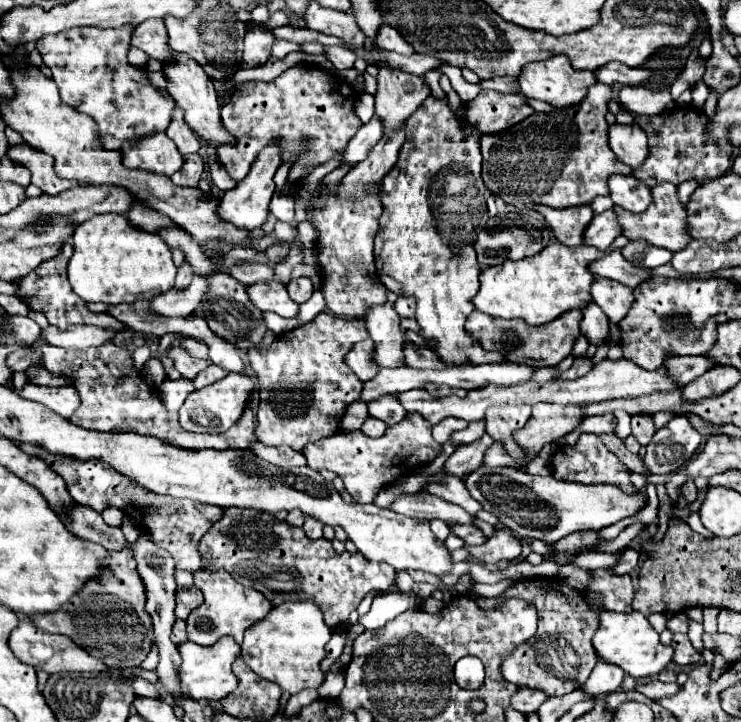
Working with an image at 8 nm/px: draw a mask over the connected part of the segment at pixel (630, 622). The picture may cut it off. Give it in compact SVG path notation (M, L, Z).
M591 593L589 595L593 607L597 607L601 613L599 617L599 629L593 637L593 645L597 649L597 655L609 663L615 663L619 667L627 667L627 673L631 677L651 677L651 675L659 675L661 671L665 671L671 661L673 661L673 647L671 645L663 645L659 639L659 633L651 627L651 623L647 621L645 615L641 615L639 611L629 611L629 613L617 613L617 611L605 611L601 609L601 595Z

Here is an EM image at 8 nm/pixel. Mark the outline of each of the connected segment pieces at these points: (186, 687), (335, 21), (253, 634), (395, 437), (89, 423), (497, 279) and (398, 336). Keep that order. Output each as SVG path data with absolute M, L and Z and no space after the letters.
M225 637L211 647L201 647L197 643L185 641L185 643L177 645L177 651L183 659L183 663L179 667L179 687L181 687L183 695L187 695L189 699L195 699L195 701L203 701L203 699L205 701L219 701L225 695L235 691L237 677L231 671L231 663L239 655L239 645L233 639Z
M309 3L307 11L303 13L303 21L309 29L321 31L325 35L337 35L349 43L353 43L355 47L359 47L365 41L363 31L359 29L353 13L349 11L333 11L333 9L325 9L319 3Z
M287 601L269 611L269 615L253 623L245 631L245 641L241 643L241 653L245 663L267 681L281 685L289 693L299 693L307 687L319 687L323 683L323 673L319 661L325 657L325 645L331 639L331 629L325 625L321 609L309 601Z
M411 413L401 423L389 425L385 435L379 439L371 439L363 431L337 431L331 437L307 443L303 455L307 459L307 467L313 471L329 469L337 473L355 501L371 503L381 487L391 485L411 471L431 463L441 453L441 445L431 435L431 427L433 425L425 417Z
M111 341L99 345L99 347L89 347L89 349L59 349L47 343L39 345L43 353L43 365L49 371L63 373L63 375L73 375L75 387L81 395L81 405L69 419L71 423L77 423L79 427L85 429L99 429L99 431L137 431L137 433L147 433L159 439L165 439L177 447L185 449L225 449L225 447L243 447L243 429L251 429L255 425L255 413L247 409L241 419L225 433L225 435L207 435L207 433L189 433L181 429L177 417L169 415L165 407L161 407L157 399L157 391L149 387L141 373L133 369L131 353L123 347L113 345Z
M551 243L539 255L519 261L507 259L501 265L487 267L479 275L481 297L478 291L473 298L475 310L491 317L525 319L529 325L549 323L563 311L579 309L591 301L589 287L595 277L589 273L589 263L593 263L597 257L601 257L601 253L589 245L567 247L563 243Z
M393 303L373 305L363 317L365 327L375 341L377 363L381 367L401 367L403 365L403 329L399 327L399 315Z

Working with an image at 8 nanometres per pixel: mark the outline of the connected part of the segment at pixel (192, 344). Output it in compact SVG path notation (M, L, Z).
M183 339L181 345L185 345L185 349L193 355L193 357L199 357L199 359L209 359L209 347L197 339Z

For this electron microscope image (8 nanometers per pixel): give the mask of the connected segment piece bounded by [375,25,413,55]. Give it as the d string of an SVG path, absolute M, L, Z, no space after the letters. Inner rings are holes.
M383 25L377 31L375 45L381 47L381 49L397 51L401 55L411 55L413 53L413 47L409 47L409 43L405 43L405 39L401 39L401 35L397 35L397 31L393 31L393 27L389 27L389 25Z

